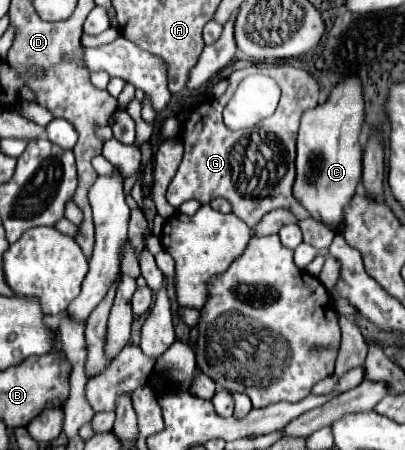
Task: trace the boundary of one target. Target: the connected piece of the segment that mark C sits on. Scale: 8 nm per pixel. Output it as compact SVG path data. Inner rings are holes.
M346 78L344 82L340 82L330 98L322 104L322 106L316 106L314 110L308 110L304 112L302 120L300 120L300 132L298 132L298 156L296 156L296 180L294 180L294 198L310 212L310 216L318 222L322 222L324 226L328 226L332 232L340 232L340 224L342 224L342 218L344 218L344 208L346 204L352 200L352 196L356 194L356 188L360 184L360 178L362 178L362 150L360 150L360 132L362 132L362 124L364 124L364 98L362 98L362 88L360 88L360 82L356 78Z

